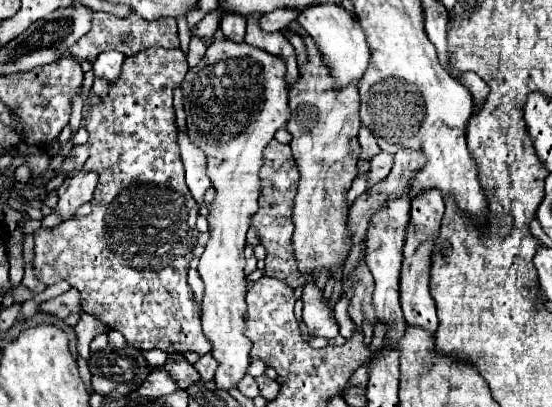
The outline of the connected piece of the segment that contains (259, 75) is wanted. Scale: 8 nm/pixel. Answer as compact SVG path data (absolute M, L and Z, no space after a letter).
M217 38L209 44L207 54L203 60L189 68L181 90L183 90L183 106L187 114L187 132L189 140L201 148L207 156L207 174L213 182L213 188L217 190L215 202L209 210L209 242L205 246L205 252L199 260L199 276L205 284L205 294L201 300L201 322L203 322L203 334L211 342L213 350L211 356L219 362L219 368L215 372L215 384L219 390L231 390L237 388L239 380L247 374L249 362L251 362L251 340L243 334L245 328L245 284L247 278L243 274L245 258L245 234L249 230L249 218L257 210L257 198L259 198L259 168L263 162L263 148L273 140L273 134L277 128L283 128L289 120L289 106L287 106L287 86L285 86L285 62L281 58L273 58L271 54L265 54L263 50L257 50L245 42L229 42L223 38Z

